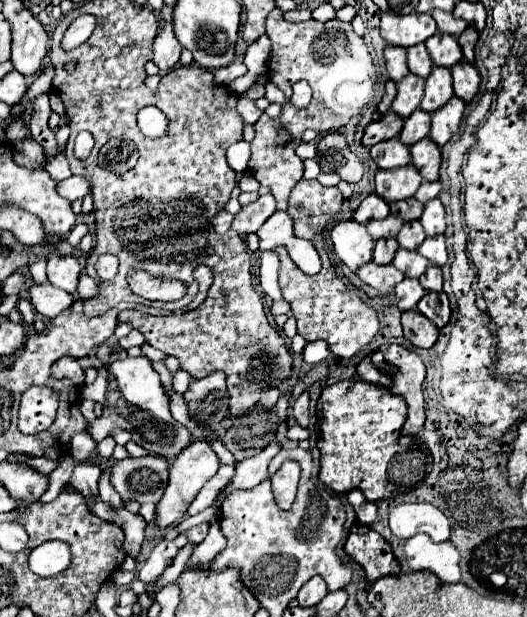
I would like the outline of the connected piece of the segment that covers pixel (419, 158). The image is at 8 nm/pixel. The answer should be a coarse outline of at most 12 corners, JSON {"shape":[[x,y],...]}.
{"shape":[[429,137],[411,145],[415,169],[439,181],[441,153]]}

